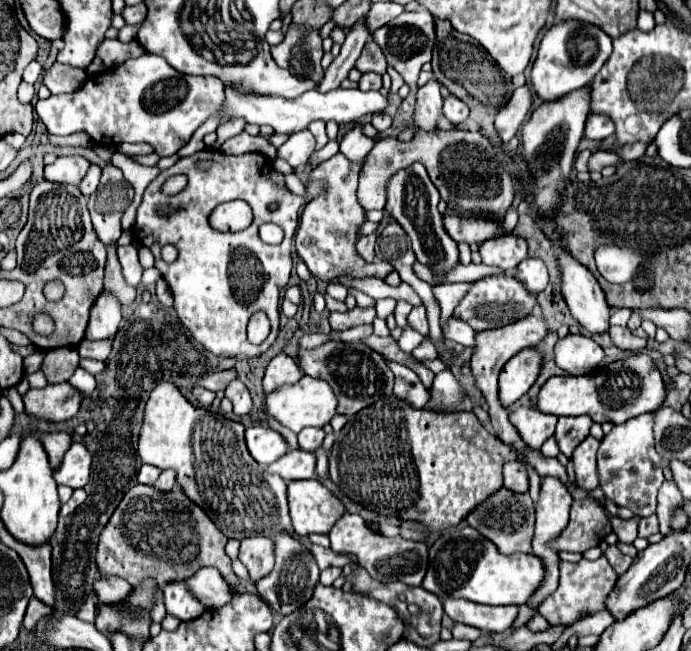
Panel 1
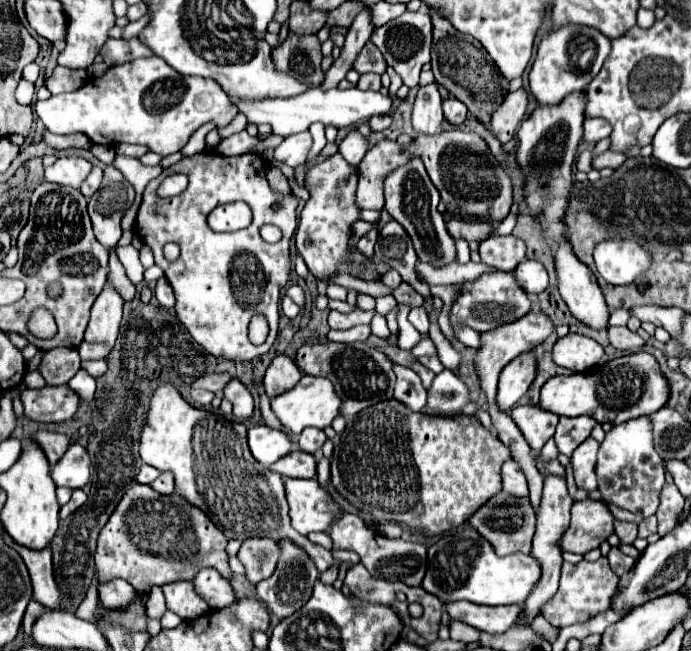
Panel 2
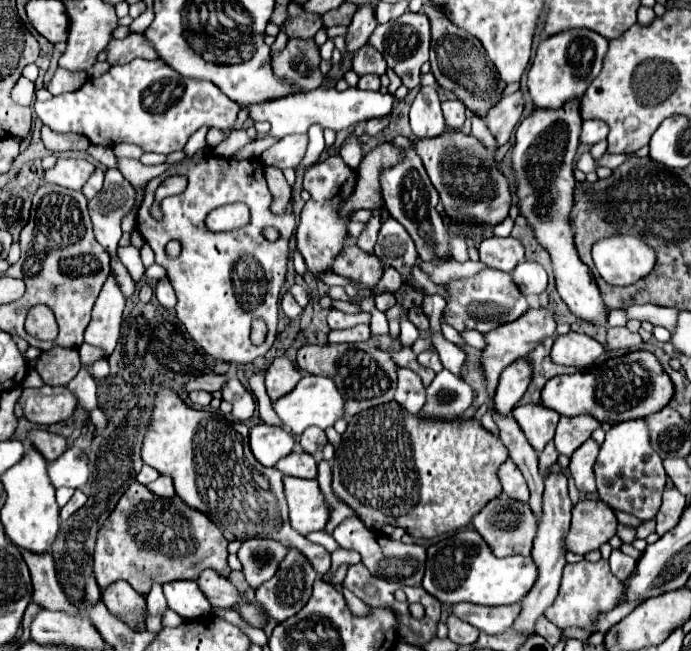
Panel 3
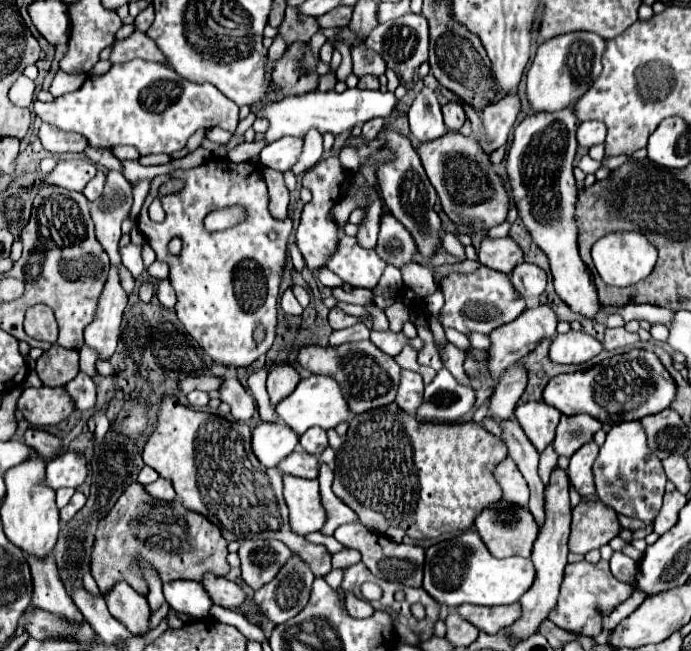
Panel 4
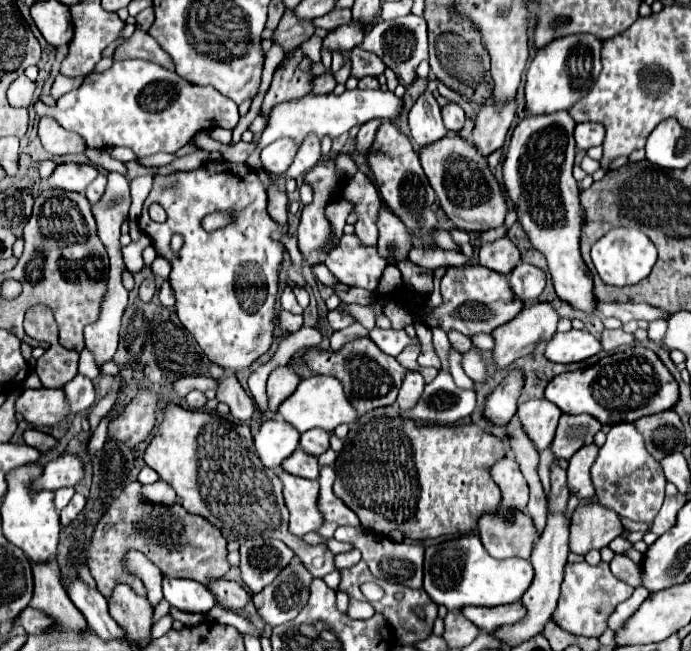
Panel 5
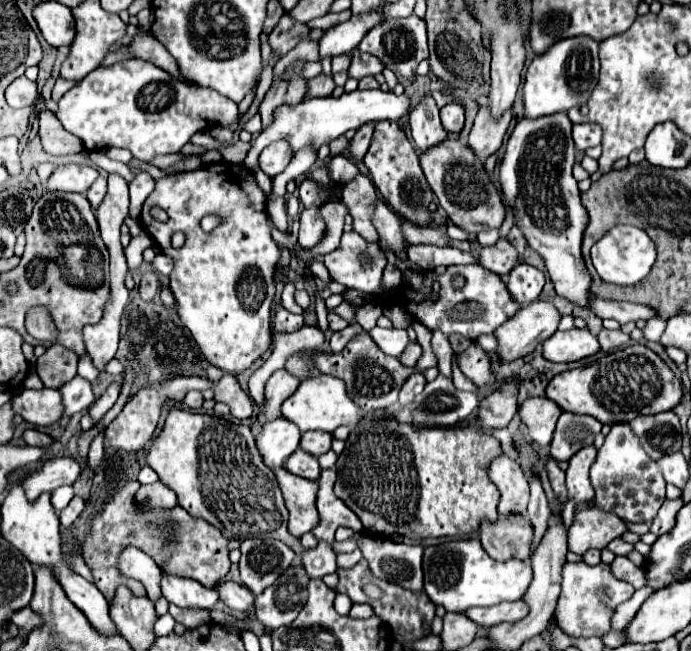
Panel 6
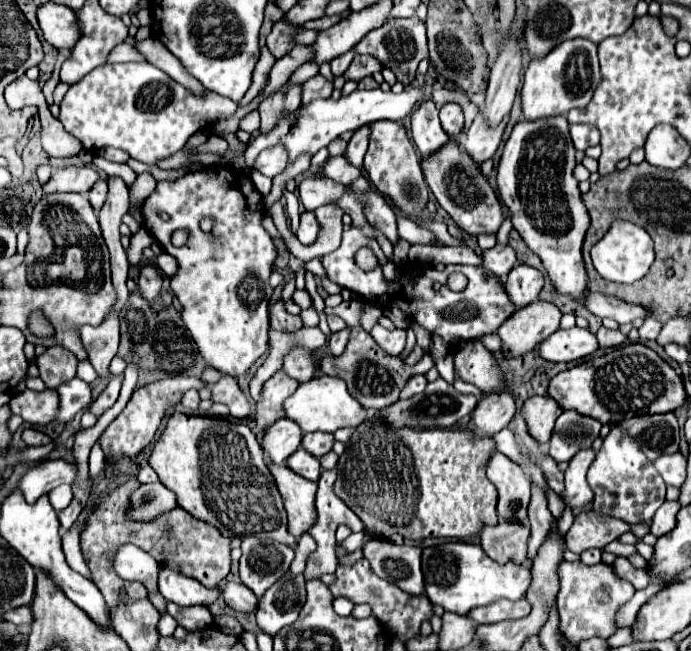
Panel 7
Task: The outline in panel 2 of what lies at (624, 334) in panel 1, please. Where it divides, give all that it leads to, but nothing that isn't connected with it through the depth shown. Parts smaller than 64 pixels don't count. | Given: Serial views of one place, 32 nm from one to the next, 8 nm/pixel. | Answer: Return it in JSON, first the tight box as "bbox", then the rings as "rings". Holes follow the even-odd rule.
{"bbox":[608,328,644,350],"rings":[[[608,328],[608,338],[610,338],[610,344],[618,350],[638,350],[644,346],[644,340],[636,334],[636,332],[630,332],[628,328]]]}

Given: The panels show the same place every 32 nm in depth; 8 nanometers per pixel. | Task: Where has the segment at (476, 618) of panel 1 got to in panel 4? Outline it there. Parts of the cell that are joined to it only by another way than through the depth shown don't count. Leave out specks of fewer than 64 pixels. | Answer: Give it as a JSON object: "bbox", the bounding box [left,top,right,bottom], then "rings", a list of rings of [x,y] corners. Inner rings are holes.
{"bbox":[458,604,522,634],"rings":[[[462,604],[458,606],[458,614],[464,620],[470,620],[478,630],[484,630],[486,634],[496,634],[502,628],[514,624],[522,616],[522,606],[508,604],[508,606],[472,606],[472,604]]]}

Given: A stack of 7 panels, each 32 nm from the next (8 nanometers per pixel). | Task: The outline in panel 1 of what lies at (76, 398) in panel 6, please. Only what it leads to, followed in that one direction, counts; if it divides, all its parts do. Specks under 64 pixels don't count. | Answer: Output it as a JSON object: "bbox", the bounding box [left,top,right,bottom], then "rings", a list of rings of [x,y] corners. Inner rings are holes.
{"bbox":[70,368,96,398],"rings":[[[78,368],[78,370],[74,372],[74,376],[70,378],[70,384],[72,384],[84,398],[90,398],[92,392],[94,392],[94,388],[96,388],[94,376],[88,374],[88,372],[82,370],[82,368]]]}

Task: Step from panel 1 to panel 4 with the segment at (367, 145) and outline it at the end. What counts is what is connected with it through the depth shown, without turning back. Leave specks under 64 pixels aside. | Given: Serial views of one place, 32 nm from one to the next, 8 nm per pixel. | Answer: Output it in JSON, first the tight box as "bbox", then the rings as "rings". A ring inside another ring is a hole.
{"bbox":[340,148,360,172],"rings":[[[344,148],[342,152],[340,152],[340,166],[344,168],[344,170],[348,170],[348,172],[358,172],[358,168],[360,168],[360,162],[358,162],[358,150],[356,148]]]}

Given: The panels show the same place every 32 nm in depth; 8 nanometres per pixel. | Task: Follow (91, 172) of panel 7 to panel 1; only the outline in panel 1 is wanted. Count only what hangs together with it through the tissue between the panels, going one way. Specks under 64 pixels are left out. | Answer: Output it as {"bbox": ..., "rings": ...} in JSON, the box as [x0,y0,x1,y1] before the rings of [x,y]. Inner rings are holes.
{"bbox":[44,156,90,186],"rings":[[[62,156],[62,158],[56,158],[54,164],[44,168],[44,176],[48,182],[80,186],[80,180],[84,180],[88,168],[90,168],[90,162],[82,156]]]}

